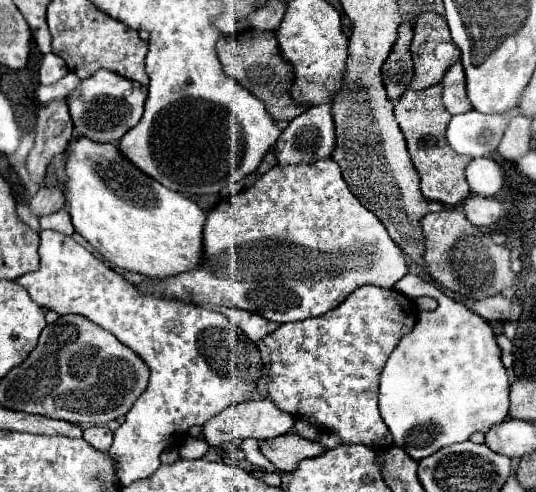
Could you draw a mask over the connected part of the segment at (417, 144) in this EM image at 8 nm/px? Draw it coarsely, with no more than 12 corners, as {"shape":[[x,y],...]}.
{"shape":[[442,85],[408,89],[394,107],[422,195],[470,197],[462,157],[446,145]]}

